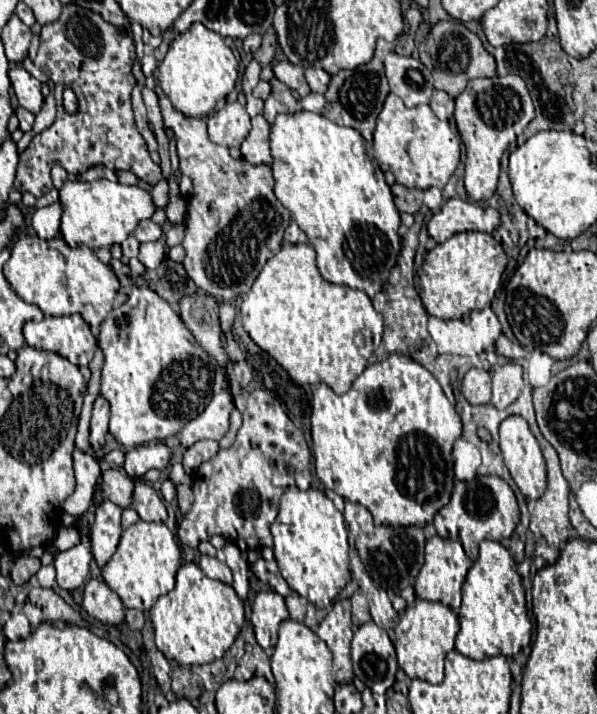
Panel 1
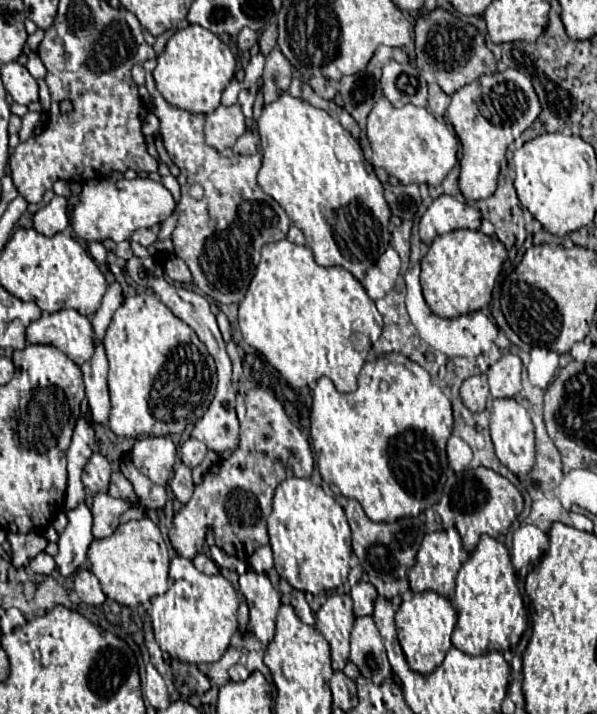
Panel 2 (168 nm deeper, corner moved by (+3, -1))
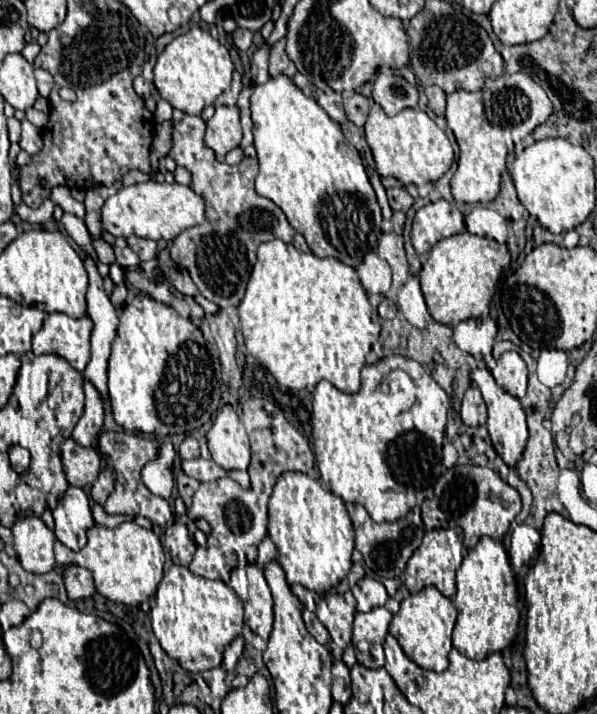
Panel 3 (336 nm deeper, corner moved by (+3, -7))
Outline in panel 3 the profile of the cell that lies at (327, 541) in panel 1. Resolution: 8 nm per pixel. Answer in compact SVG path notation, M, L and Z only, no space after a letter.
M282 472L276 480L270 504L268 504L268 534L278 548L278 562L286 572L288 584L302 584L312 592L326 592L340 584L350 572L350 556L354 550L354 528L346 506L340 496L324 490L318 480L302 472Z

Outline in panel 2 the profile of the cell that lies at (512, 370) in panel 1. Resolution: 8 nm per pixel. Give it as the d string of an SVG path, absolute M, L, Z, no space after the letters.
M504 354L488 368L488 384L492 398L514 398L520 392L522 362L516 354Z

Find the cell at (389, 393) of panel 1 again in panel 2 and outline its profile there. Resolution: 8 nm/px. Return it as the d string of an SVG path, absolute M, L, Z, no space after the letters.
M390 354L366 362L358 390L340 394L328 378L320 378L312 390L310 438L322 480L336 496L356 498L372 522L396 522L408 516L420 516L426 508L438 504L446 484L446 442L454 432L450 400L432 382L430 374L416 362Z

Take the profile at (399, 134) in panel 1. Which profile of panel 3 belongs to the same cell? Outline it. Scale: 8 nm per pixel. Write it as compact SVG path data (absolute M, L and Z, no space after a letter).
M378 104L372 106L366 120L366 142L372 150L376 172L380 176L394 176L404 184L436 182L452 164L454 150L444 130L420 108L404 108L396 116L386 116Z

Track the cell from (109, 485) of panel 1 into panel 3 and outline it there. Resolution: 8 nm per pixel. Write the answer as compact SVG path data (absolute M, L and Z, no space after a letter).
M72 438L62 444L62 468L70 484L78 488L92 486L100 472L100 456L94 448L78 446Z

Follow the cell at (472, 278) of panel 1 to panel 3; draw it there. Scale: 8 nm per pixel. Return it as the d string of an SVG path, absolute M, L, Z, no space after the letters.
M460 232L442 238L432 250L426 264L420 270L422 294L430 316L448 326L456 326L468 318L486 318L488 304L494 294L500 270L510 264L510 252L506 244L498 244L492 238L482 238L470 232Z

